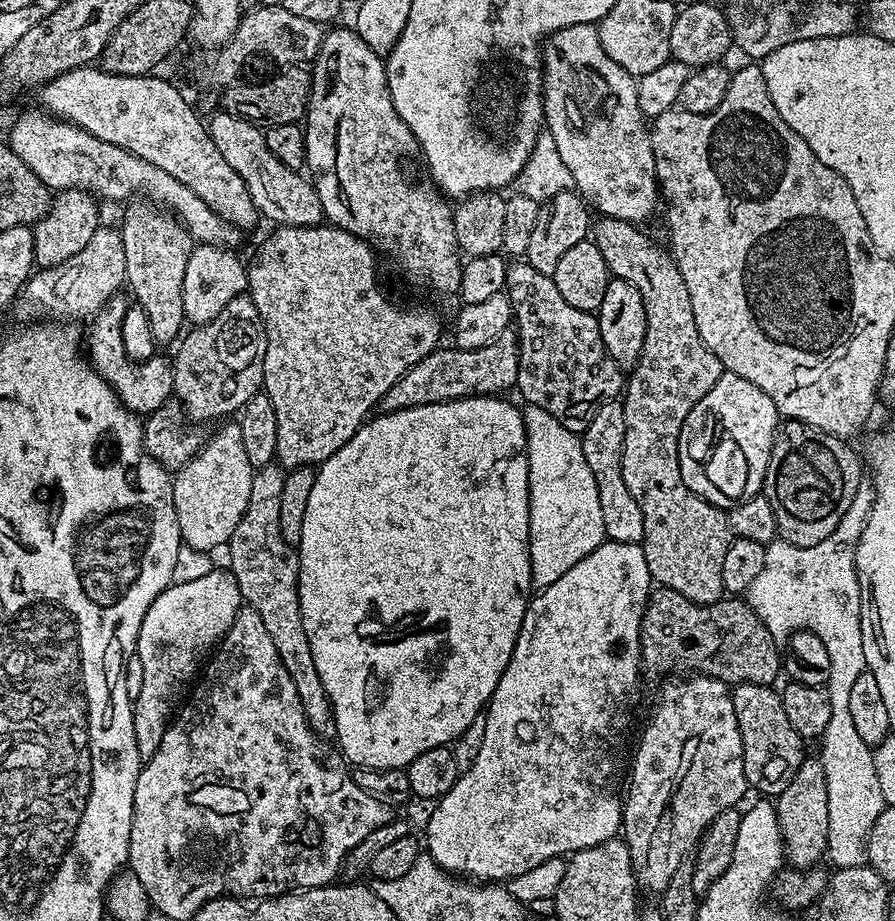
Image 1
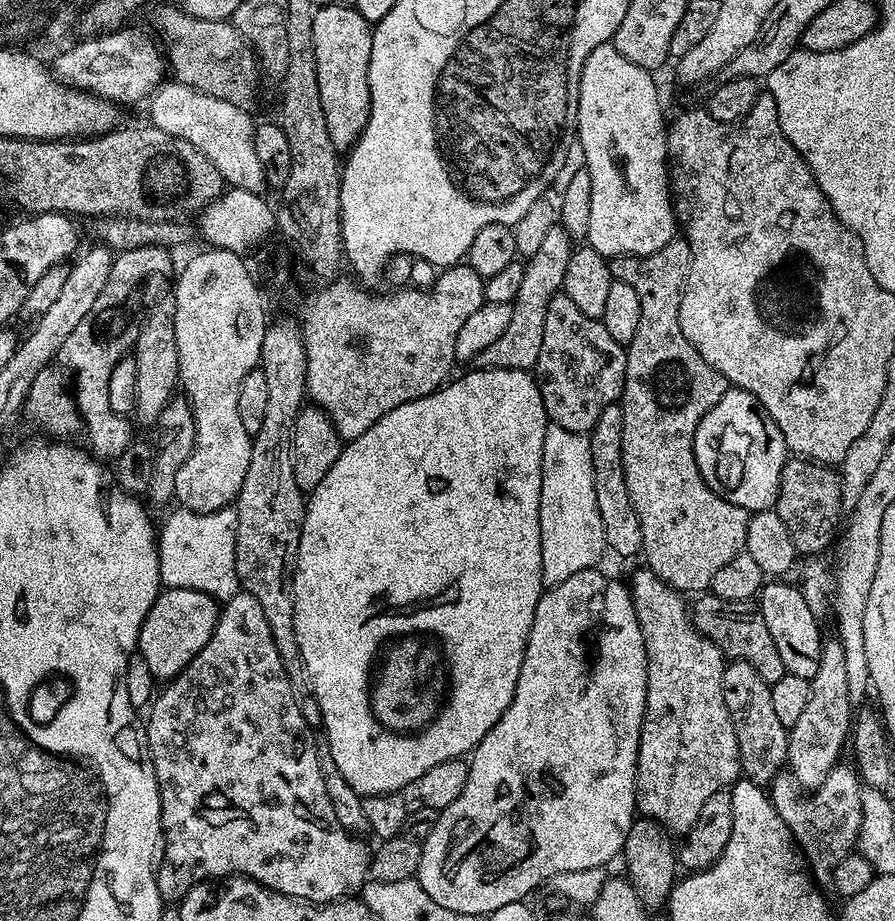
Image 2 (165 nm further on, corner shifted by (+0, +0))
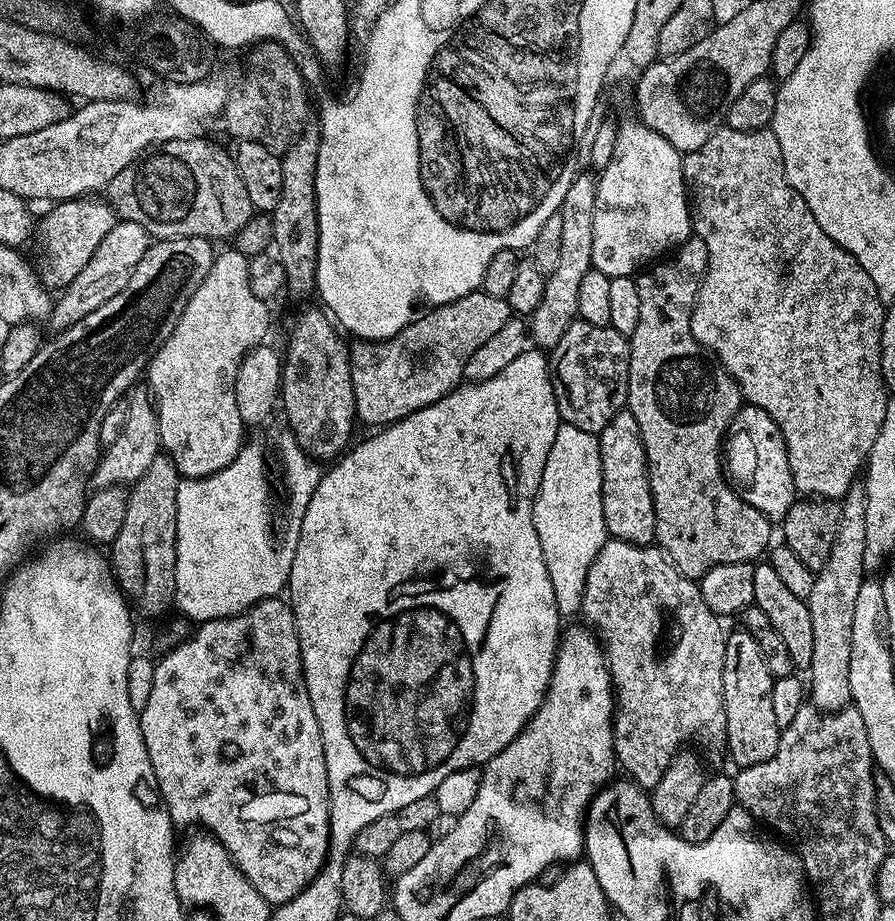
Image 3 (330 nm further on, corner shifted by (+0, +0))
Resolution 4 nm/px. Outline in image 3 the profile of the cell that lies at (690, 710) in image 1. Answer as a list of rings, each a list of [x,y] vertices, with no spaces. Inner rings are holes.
[[[609,538],[598,550],[596,561],[590,566],[586,574],[586,584],[584,586],[584,597],[580,607],[582,616],[589,620],[587,623],[594,629],[603,649],[604,656],[608,659],[608,669],[612,675],[612,687],[614,689],[614,715],[612,717],[612,737],[614,738],[614,750],[621,769],[625,768],[627,775],[634,783],[641,788],[650,790],[662,778],[664,768],[674,753],[687,740],[692,740],[697,736],[704,744],[709,744],[712,748],[723,749],[726,744],[726,710],[724,709],[724,699],[722,698],[722,658],[726,654],[726,628],[723,628],[721,617],[716,616],[710,606],[700,593],[699,583],[691,580],[689,576],[684,576],[676,568],[675,564],[664,554],[664,549],[659,546],[649,546],[646,544],[627,544],[621,540]]]

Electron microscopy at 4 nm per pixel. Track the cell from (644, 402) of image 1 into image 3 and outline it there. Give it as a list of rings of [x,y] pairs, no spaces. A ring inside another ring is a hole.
[[[692,234],[671,255],[653,263],[635,277],[639,313],[638,326],[634,326],[634,334],[630,337],[626,405],[627,411],[634,414],[634,422],[638,422],[638,430],[642,434],[646,450],[648,481],[656,515],[655,543],[664,549],[665,556],[675,564],[680,573],[695,581],[699,581],[706,570],[722,566],[726,562],[746,564],[759,561],[763,557],[760,555],[764,551],[765,555],[773,543],[774,528],[773,521],[767,520],[762,513],[754,510],[754,506],[750,506],[750,502],[740,497],[740,493],[726,479],[726,472],[722,467],[722,449],[726,443],[728,428],[742,407],[742,397],[735,378],[707,348],[696,341],[692,333],[692,307],[707,269],[706,242],[702,242],[700,236]]]

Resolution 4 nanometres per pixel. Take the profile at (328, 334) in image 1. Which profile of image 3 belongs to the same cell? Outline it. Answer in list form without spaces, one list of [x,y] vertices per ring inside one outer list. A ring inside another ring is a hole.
[[[477,290],[458,298],[449,304],[437,304],[427,309],[425,316],[417,315],[394,338],[385,340],[361,340],[351,345],[348,361],[352,367],[352,389],[354,390],[354,406],[356,420],[364,424],[383,426],[414,414],[414,410],[422,410],[438,398],[442,398],[464,380],[466,362],[470,362],[470,354],[478,350],[478,346],[502,330],[514,313],[507,299],[494,298],[483,290]]]

